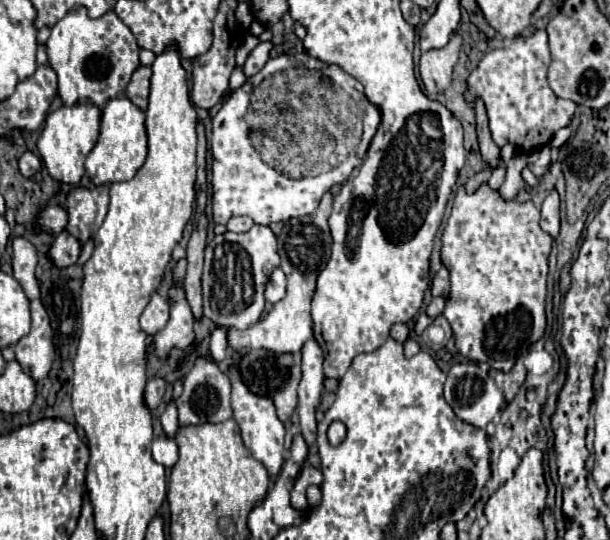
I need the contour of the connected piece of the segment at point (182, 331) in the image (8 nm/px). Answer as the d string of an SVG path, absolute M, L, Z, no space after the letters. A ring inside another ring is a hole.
M174 285L170 291L170 321L156 335L148 337L148 345L154 341L158 357L166 359L172 347L188 347L194 341L194 315L186 303L184 291Z

